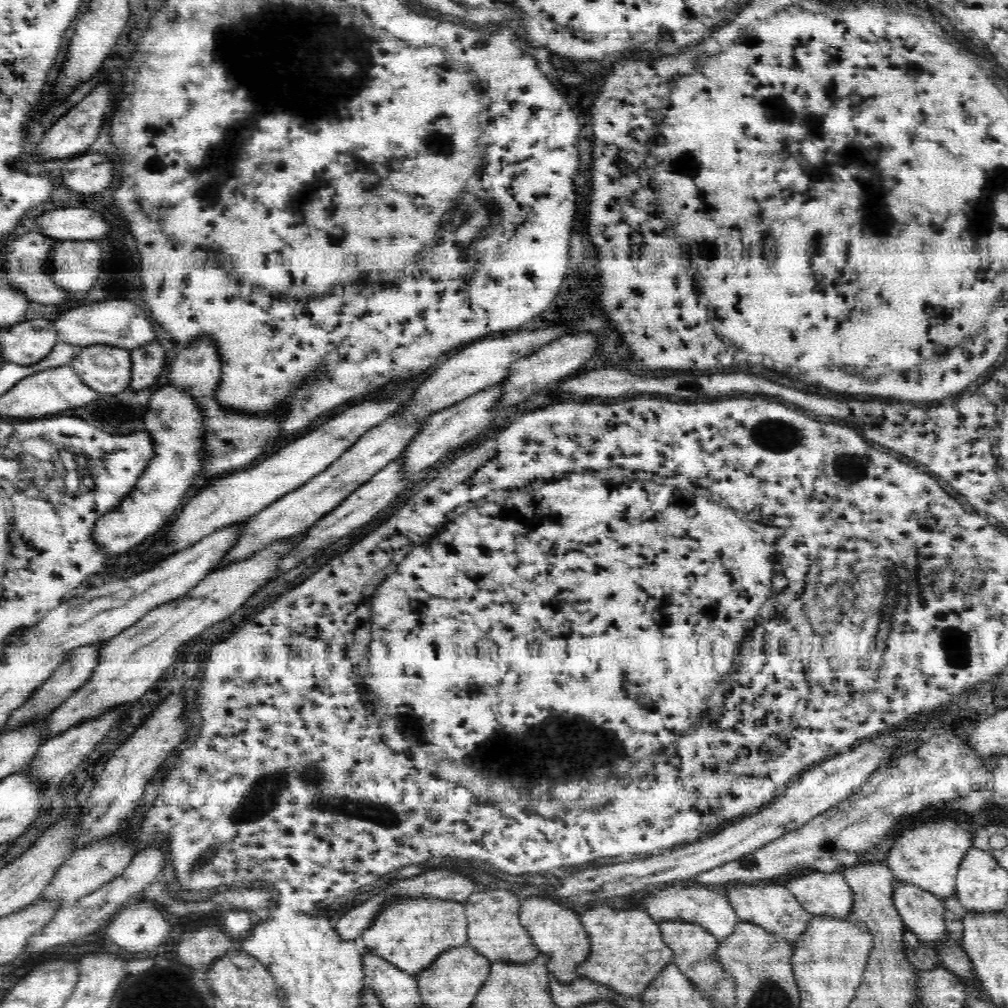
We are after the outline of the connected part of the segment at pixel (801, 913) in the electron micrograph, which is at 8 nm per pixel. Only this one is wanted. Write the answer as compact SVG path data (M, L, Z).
M781 882L738 884L726 886L723 891L740 921L760 925L779 940L786 940L789 944L796 944L796 940L804 934L813 917Z

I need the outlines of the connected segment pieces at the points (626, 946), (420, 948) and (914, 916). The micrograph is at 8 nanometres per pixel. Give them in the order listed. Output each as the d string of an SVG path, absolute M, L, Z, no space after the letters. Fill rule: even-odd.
M596 904L580 911L580 915L591 948L586 960L576 967L577 977L592 979L626 997L640 999L657 974L673 960L674 951L664 943L658 922L644 908L623 909Z
M394 897L381 908L373 923L370 923L370 926L364 931L362 942L366 946L366 951L386 959L395 967L417 979L417 974L429 967L429 964L432 964L442 952L467 943L467 912L462 903L454 900L432 897Z
M894 883L893 903L904 926L923 944L934 950L940 948L948 931L944 926L944 905L936 895L908 883Z

